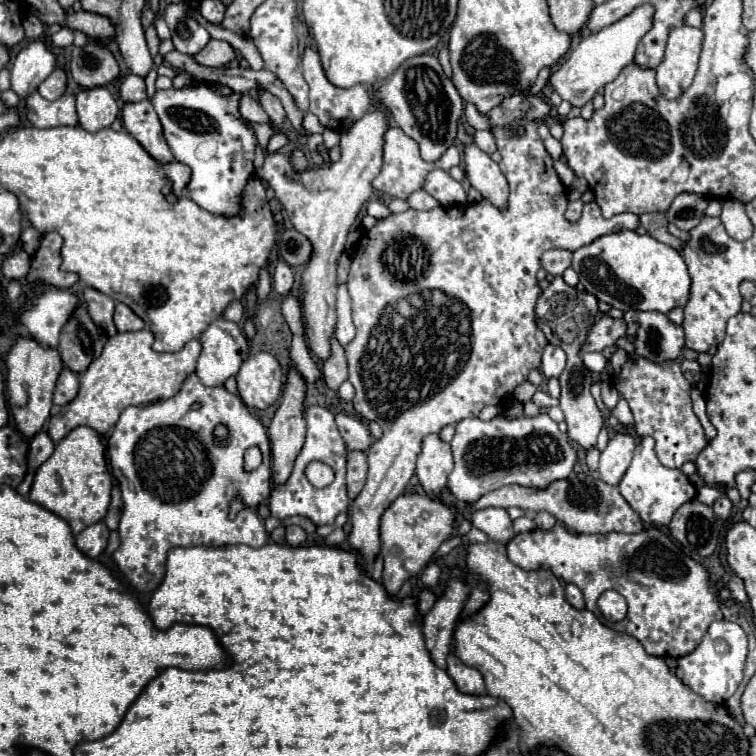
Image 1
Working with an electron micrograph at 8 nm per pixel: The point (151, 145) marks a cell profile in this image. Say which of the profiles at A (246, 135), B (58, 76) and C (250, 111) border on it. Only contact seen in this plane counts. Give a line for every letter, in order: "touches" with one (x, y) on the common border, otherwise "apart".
A: touches (162, 131)
B: apart
C: apart

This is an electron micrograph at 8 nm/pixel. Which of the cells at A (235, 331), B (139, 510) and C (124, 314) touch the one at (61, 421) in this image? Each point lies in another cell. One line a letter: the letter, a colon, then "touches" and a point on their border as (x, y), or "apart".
A: touches (198, 355)
B: touches (148, 403)
C: touches (131, 330)

